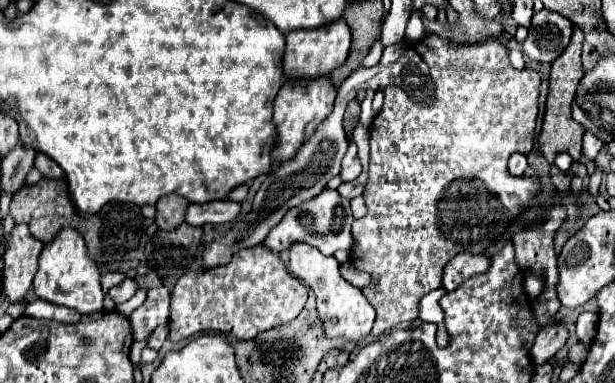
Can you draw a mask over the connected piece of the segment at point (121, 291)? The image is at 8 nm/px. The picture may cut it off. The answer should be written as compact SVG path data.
M125 279L121 285L117 285L117 287L111 287L107 295L109 295L109 297L115 301L115 303L123 303L123 301L131 299L131 297L135 295L135 291L137 291L137 285L135 285L135 281L133 281L133 279Z

